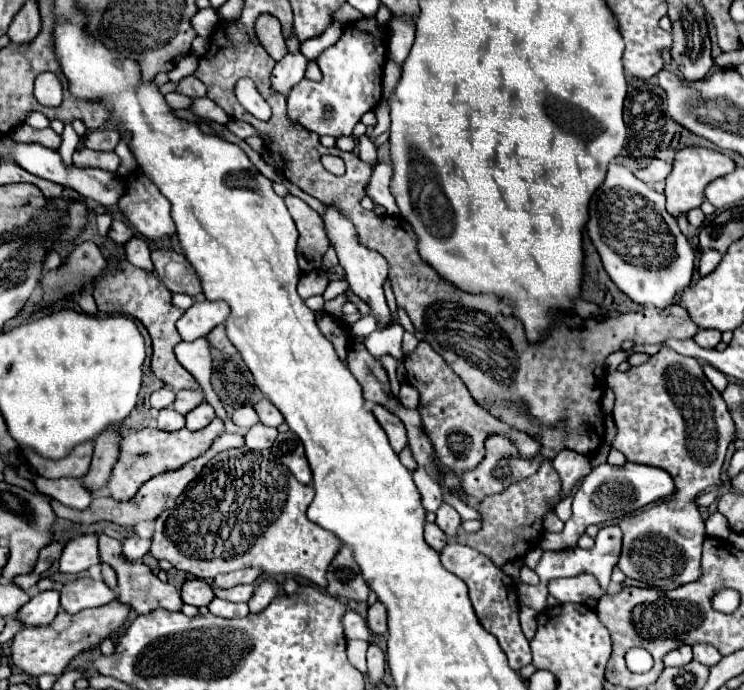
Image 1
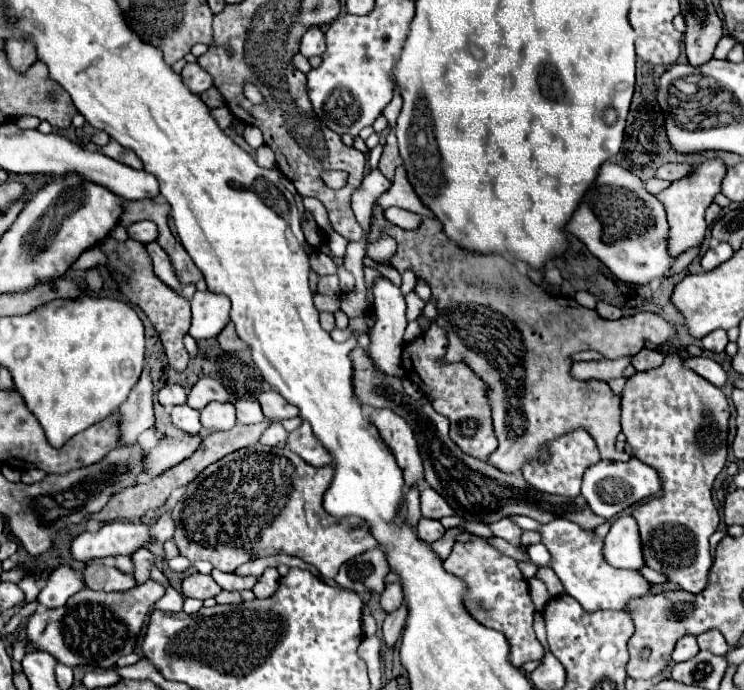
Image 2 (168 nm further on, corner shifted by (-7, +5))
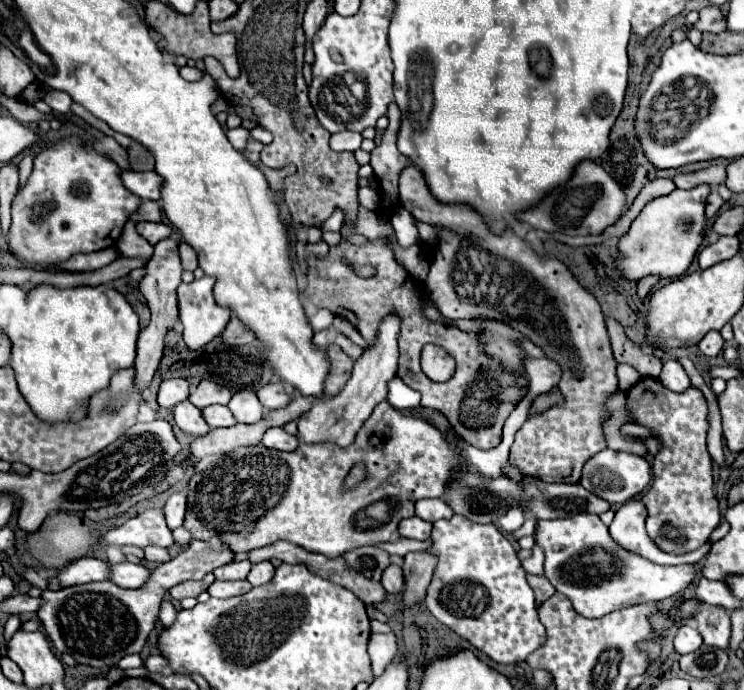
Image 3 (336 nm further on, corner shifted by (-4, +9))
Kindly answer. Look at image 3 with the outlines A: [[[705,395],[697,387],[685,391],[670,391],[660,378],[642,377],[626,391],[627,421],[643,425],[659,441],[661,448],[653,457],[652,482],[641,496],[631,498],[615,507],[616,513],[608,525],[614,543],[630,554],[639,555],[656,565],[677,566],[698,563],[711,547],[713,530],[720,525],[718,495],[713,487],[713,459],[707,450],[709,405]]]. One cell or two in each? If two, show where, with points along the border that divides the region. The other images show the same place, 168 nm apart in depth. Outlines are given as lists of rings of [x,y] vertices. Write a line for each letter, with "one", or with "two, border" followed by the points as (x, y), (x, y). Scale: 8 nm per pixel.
A: two, border (639, 497), (645, 508), (645, 530), (662, 550), (675, 554), (688, 553), (709, 542)

